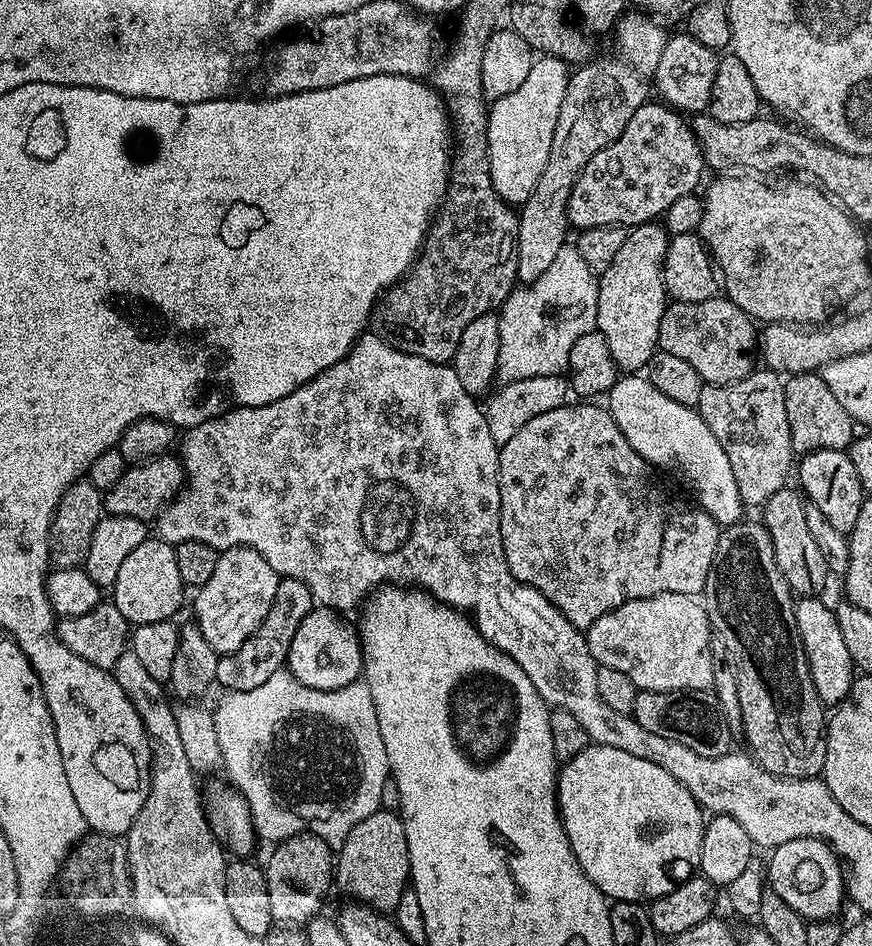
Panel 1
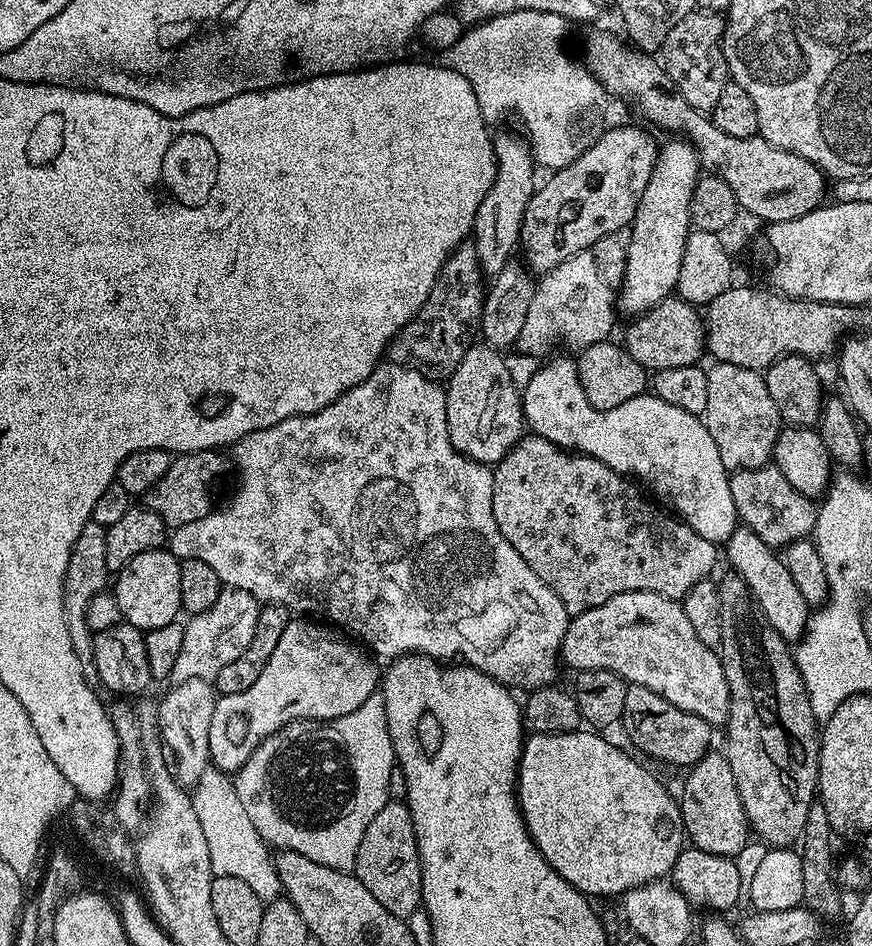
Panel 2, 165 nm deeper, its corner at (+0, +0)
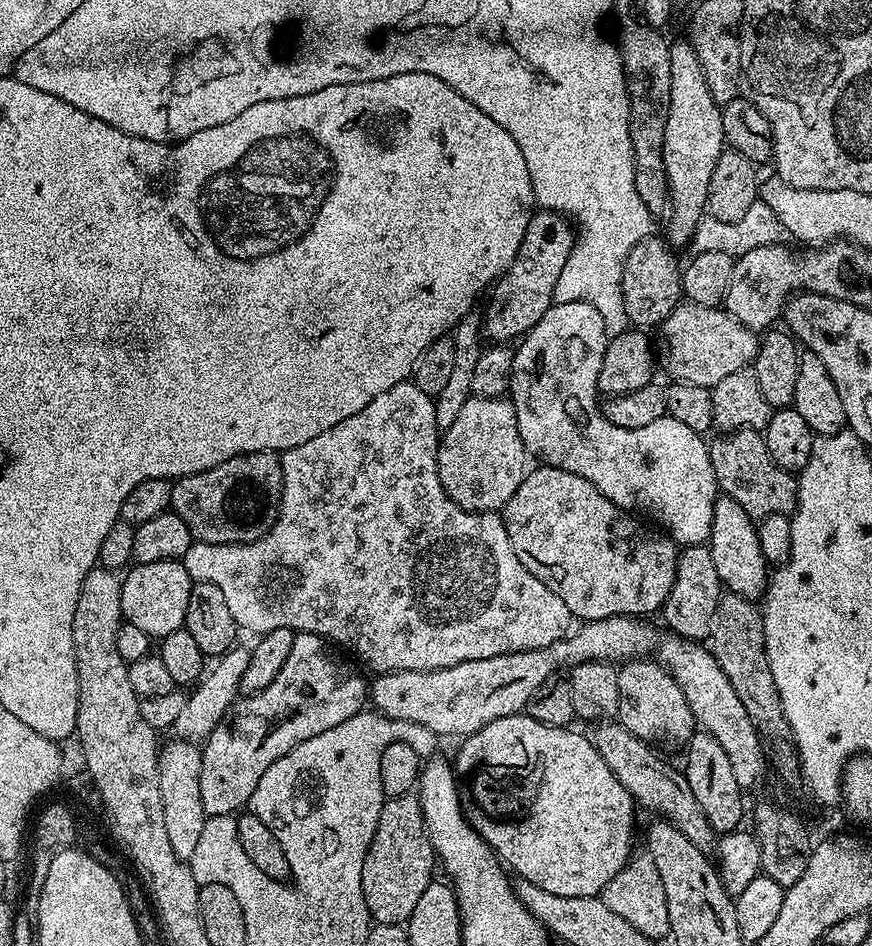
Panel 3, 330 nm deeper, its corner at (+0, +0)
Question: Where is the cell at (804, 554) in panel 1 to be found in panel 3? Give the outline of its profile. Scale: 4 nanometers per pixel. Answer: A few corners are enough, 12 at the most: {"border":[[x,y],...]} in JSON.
{"border":[[743,428],[709,443],[716,487],[753,518],[796,511],[797,477]]}

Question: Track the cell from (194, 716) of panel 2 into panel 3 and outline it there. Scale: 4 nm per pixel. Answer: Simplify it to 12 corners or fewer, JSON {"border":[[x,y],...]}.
{"border":[[172,738],[159,749],[162,819],[188,862],[205,814],[201,749]]}

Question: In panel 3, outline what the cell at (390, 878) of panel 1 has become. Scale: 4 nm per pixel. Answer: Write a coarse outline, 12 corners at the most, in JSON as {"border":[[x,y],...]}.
{"border":[[385,799],[362,894],[407,925],[437,864],[419,799]]}

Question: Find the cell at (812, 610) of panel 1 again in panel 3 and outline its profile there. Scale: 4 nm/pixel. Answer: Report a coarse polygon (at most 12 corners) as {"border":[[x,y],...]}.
{"border":[[717,495],[707,547],[721,585],[753,602],[770,565],[757,521]]}

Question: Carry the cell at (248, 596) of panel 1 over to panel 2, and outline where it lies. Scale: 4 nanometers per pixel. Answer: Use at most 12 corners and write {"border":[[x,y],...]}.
{"border":[[221,589],[185,623],[171,679],[213,681],[249,648],[261,607]]}

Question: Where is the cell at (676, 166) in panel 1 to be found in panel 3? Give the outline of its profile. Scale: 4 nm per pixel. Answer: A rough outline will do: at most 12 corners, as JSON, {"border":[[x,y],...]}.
{"border":[[537,211],[482,312],[492,342],[527,337],[577,233]]}

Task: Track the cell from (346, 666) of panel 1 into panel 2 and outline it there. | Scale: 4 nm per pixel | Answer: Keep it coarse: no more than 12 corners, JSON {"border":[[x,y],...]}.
{"border":[[289,619],[217,699],[211,767],[235,774],[295,720],[351,717],[382,680],[335,627]]}

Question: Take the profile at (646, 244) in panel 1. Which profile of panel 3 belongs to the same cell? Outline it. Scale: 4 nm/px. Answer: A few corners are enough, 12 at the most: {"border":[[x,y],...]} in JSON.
{"border":[[672,42],[664,170],[673,249],[705,215],[726,150],[721,105]]}

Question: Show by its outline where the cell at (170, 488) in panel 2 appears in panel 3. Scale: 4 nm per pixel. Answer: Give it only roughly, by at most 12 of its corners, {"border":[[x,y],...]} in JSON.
{"border":[[247,452],[172,484],[193,541],[248,544],[280,509],[280,458]]}

